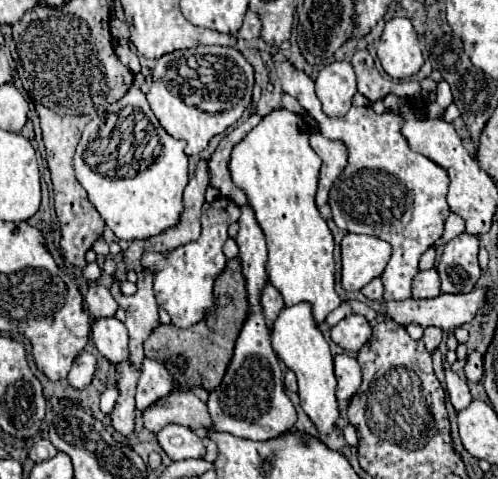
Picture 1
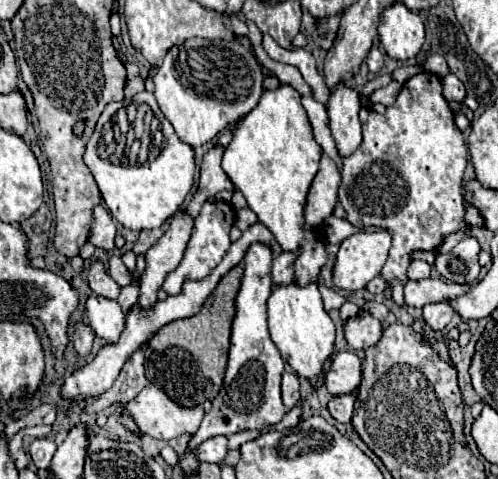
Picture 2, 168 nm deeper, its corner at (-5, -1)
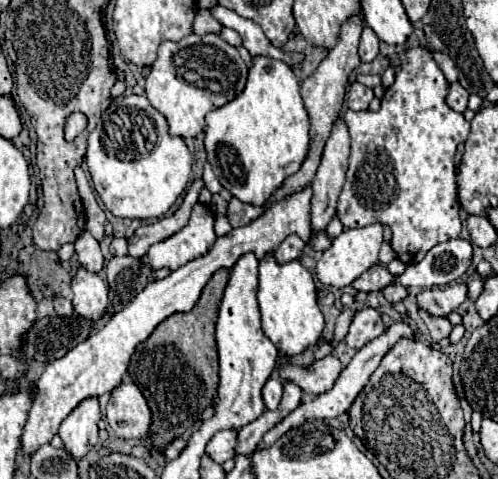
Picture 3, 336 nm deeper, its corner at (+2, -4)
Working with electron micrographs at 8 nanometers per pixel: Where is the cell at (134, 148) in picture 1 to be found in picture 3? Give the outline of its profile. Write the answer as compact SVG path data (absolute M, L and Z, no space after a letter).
M121 96L111 102L111 106L103 112L101 120L97 122L95 130L89 134L85 162L97 194L113 216L129 220L153 220L161 218L185 190L193 158L181 138L169 136L165 116L149 104L147 96Z

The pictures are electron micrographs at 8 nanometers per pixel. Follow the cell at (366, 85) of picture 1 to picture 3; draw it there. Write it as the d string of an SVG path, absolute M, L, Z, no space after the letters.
M365 26L361 34L361 44L359 44L359 58L361 62L373 62L377 54L379 54L379 40L375 32L369 26Z

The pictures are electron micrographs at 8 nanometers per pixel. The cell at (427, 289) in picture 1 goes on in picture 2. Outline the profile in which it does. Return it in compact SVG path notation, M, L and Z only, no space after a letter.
M428 277L422 281L408 281L404 285L404 301L410 307L422 309L426 303L442 301L442 299L454 299L470 291L470 285L458 285L458 283L446 283L444 279Z

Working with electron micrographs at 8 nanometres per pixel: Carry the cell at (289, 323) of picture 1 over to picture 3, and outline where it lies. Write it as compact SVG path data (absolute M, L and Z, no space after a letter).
M273 254L265 256L259 262L257 302L261 310L263 332L281 354L293 358L321 340L325 318L317 304L317 288L309 270L303 268L299 262L287 262L285 266L277 266Z

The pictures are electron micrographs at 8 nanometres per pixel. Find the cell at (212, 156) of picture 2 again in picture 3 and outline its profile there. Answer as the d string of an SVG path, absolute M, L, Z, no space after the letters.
M197 178L197 180L191 184L191 188L187 190L185 200L183 200L181 208L179 208L175 214L171 214L171 216L167 216L167 218L163 218L163 220L159 220L159 222L155 222L155 224L147 224L147 226L137 228L135 234L127 240L127 242L129 242L129 256L133 256L133 258L143 258L153 244L163 242L163 240L167 240L169 236L173 236L175 232L179 232L179 230L189 222L191 208L193 208L193 204L197 202L199 192L201 192L203 188L205 188L203 178Z

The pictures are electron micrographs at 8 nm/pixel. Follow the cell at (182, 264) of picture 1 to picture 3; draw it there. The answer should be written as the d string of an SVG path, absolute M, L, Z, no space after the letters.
M197 202L197 206L193 206L191 220L183 230L169 236L165 242L159 242L157 246L149 248L147 252L149 266L155 270L159 268L177 270L183 264L205 256L217 240L213 224L215 224L213 210Z

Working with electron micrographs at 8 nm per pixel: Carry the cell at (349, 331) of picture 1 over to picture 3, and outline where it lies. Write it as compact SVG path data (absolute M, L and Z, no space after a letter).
M361 308L349 326L349 334L347 334L345 342L349 348L361 350L365 344L369 344L373 338L381 336L383 332L385 332L385 324L383 324L381 316L377 314L377 310Z

